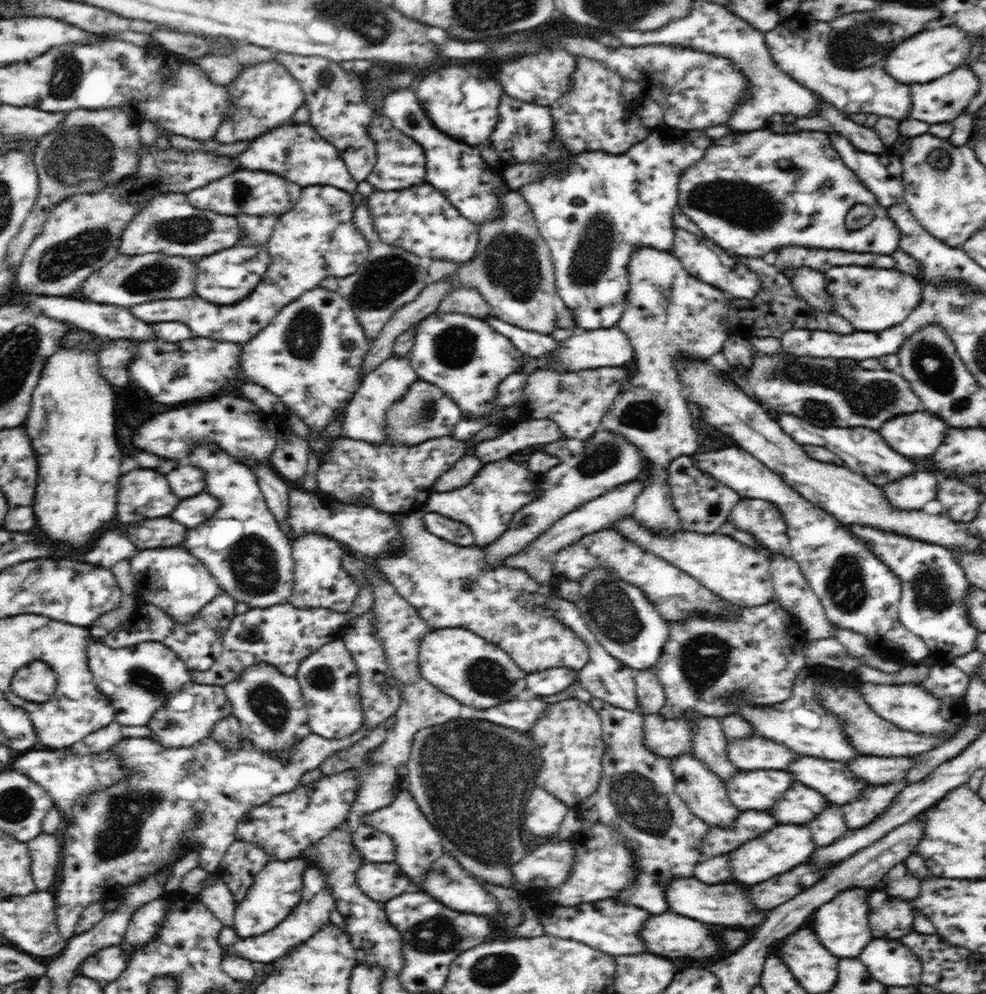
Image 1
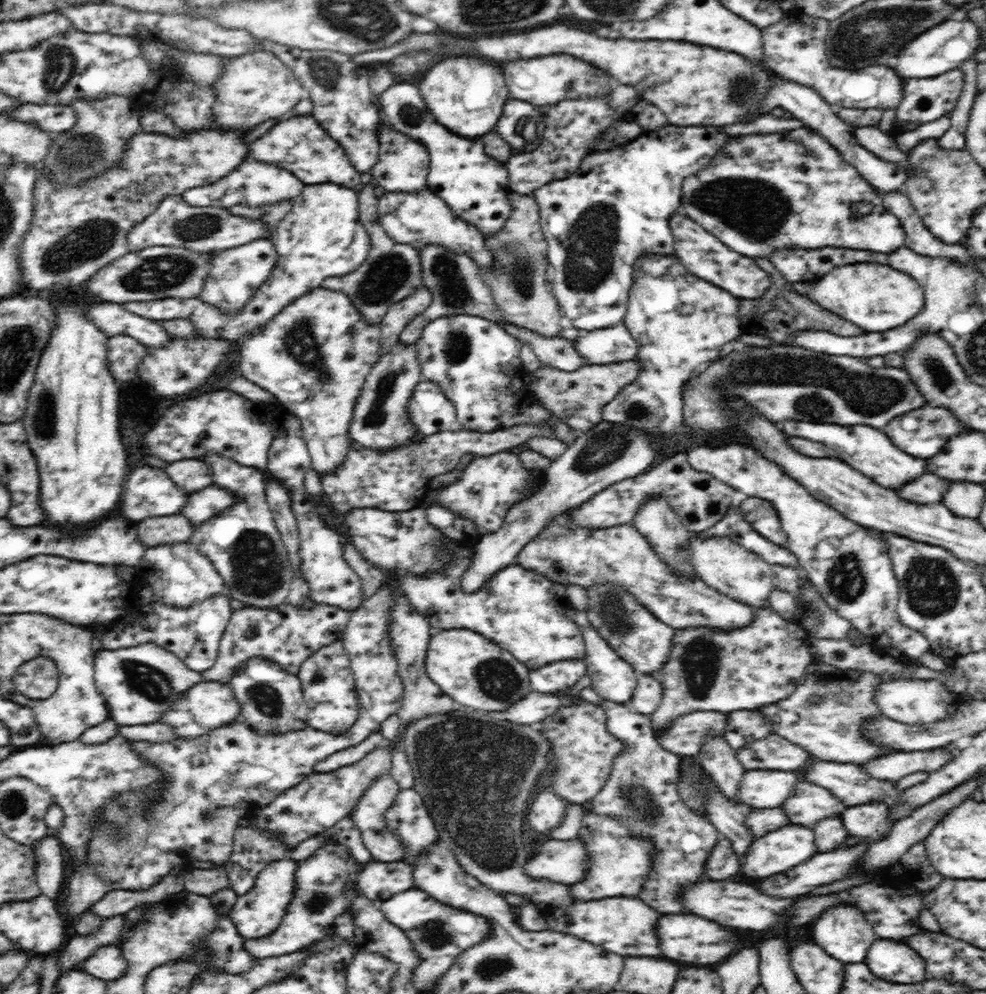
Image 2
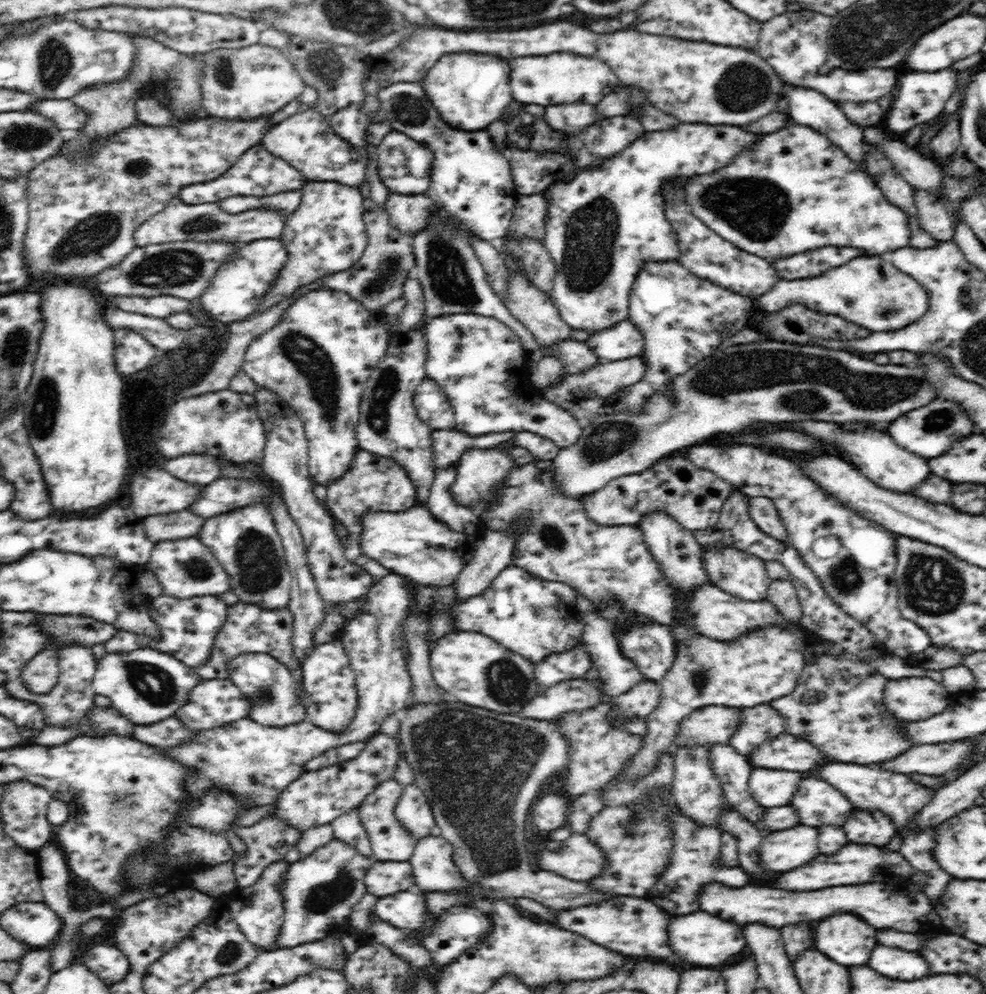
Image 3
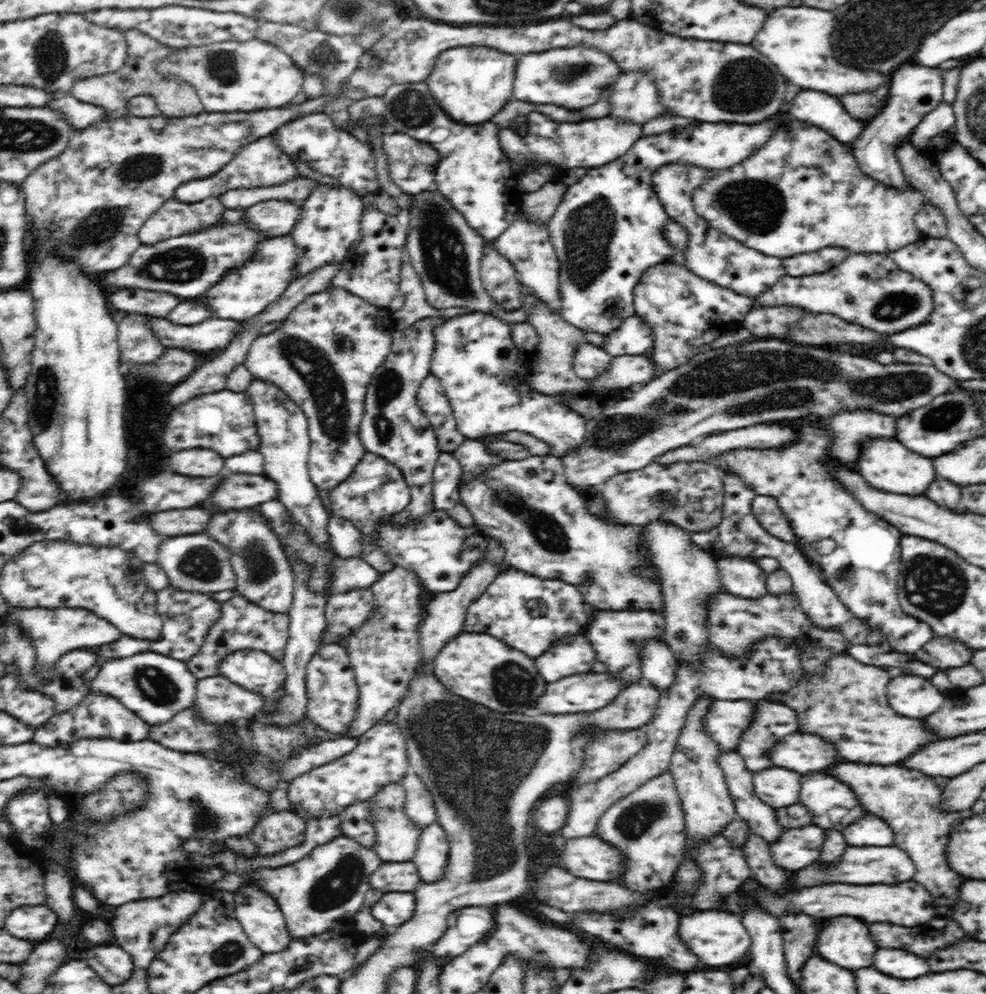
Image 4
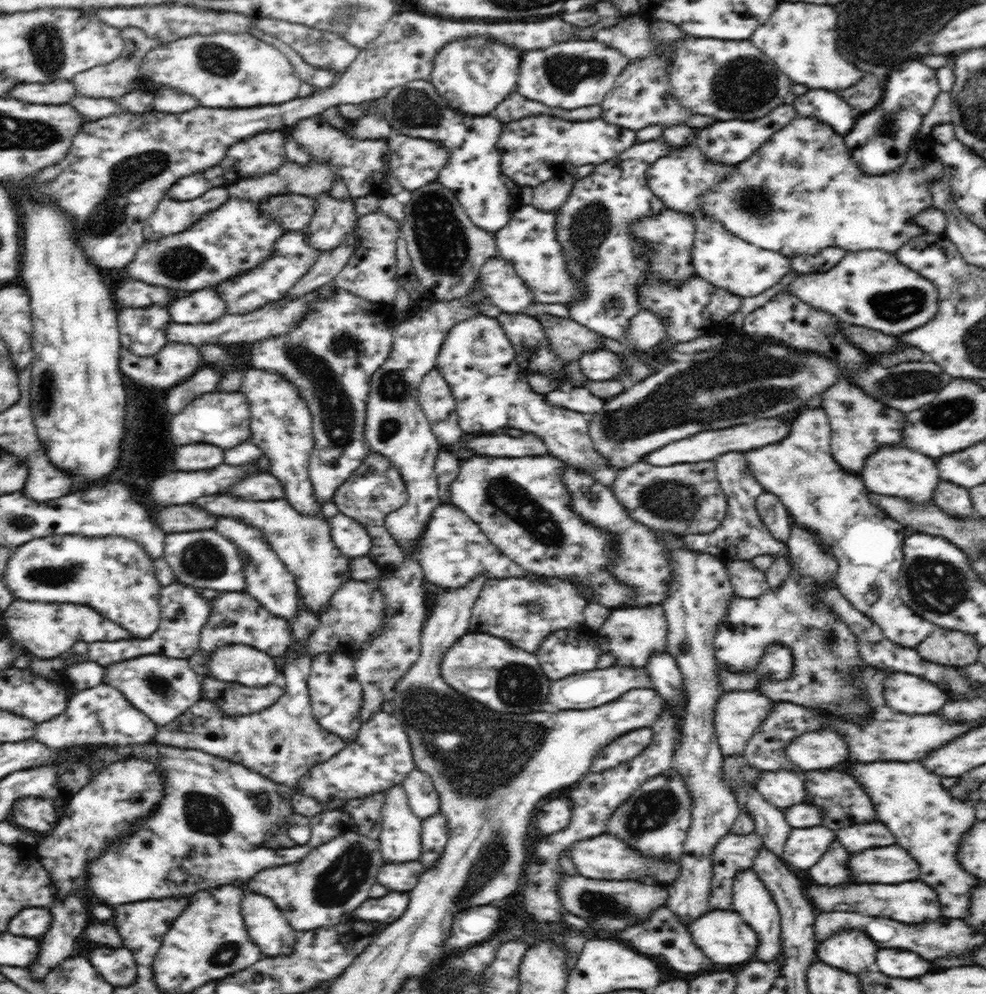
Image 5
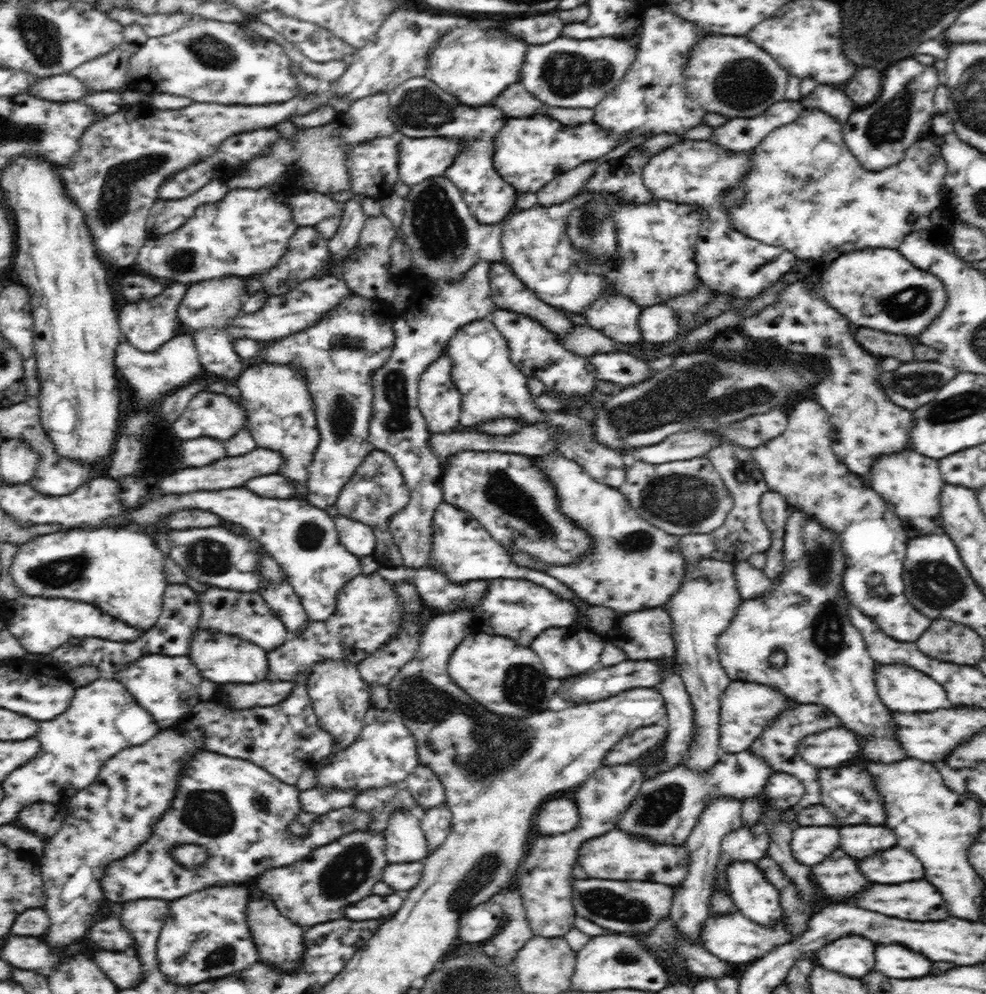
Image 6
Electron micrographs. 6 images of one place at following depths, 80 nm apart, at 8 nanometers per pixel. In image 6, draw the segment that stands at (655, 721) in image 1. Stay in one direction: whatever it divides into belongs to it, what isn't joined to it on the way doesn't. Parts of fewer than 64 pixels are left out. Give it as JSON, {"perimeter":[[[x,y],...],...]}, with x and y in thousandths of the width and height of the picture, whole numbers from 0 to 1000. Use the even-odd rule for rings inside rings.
{"perimeter":[[[741,684],[740,688],[734,692],[731,700],[730,730],[729,730],[729,753],[731,757],[753,757],[760,755],[761,749],[774,738],[774,734],[783,726],[787,720],[793,718],[801,709],[805,709],[802,702],[793,698],[788,692],[782,692],[779,688],[769,688],[768,686]]]}

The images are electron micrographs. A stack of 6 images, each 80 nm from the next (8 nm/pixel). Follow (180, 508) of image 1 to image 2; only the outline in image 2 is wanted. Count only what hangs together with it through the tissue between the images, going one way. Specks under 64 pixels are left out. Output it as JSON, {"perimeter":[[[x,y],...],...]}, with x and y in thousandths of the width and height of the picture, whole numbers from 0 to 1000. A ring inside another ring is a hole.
{"perimeter":[[[207,491],[203,495],[193,497],[189,511],[185,511],[185,519],[189,519],[195,528],[201,528],[224,517],[226,513],[240,506],[242,501],[226,491]]]}

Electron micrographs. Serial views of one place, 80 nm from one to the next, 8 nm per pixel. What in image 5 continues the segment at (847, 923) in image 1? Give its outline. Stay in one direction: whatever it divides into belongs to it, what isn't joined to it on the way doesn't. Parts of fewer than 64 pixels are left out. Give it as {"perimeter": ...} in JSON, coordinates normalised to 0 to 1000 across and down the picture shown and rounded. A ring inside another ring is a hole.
{"perimeter":[[[856,934],[829,949],[829,964],[836,970],[862,980],[872,980],[886,970],[890,951],[874,936]]]}

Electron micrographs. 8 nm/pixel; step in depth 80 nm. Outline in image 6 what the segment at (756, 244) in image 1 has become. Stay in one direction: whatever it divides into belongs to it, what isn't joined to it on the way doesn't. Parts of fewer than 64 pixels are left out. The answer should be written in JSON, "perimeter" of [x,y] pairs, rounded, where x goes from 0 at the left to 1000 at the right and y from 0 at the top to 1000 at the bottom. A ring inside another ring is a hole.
{"perimeter":[[[815,110],[812,117],[801,125],[795,125],[781,133],[773,143],[763,151],[764,168],[761,168],[760,174],[751,180],[748,189],[740,190],[733,193],[733,198],[729,201],[737,209],[739,223],[752,233],[755,237],[760,237],[774,243],[795,248],[797,252],[804,254],[809,261],[819,262],[836,258],[838,254],[852,253],[852,256],[861,255],[866,252],[876,252],[879,249],[903,249],[911,251],[913,244],[923,233],[937,232],[944,228],[944,213],[954,206],[957,191],[956,179],[959,177],[960,165],[956,160],[951,148],[937,138],[929,142],[923,149],[919,150],[915,163],[907,165],[892,173],[878,172],[871,164],[871,161],[861,152],[855,140],[855,125],[840,117],[837,113],[828,110]]]}

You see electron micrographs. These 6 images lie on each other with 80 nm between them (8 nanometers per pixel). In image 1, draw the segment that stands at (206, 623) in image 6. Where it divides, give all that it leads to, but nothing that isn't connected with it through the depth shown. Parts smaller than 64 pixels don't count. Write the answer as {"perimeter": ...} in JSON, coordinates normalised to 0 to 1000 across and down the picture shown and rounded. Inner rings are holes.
{"perimeter":[[[292,606],[277,611],[256,611],[235,622],[226,640],[225,658],[213,673],[194,675],[196,686],[226,691],[235,684],[241,684],[249,672],[265,667],[280,671],[290,680],[299,680],[307,662],[320,656],[328,648],[347,644],[354,626],[355,620],[334,612],[298,612]]]}

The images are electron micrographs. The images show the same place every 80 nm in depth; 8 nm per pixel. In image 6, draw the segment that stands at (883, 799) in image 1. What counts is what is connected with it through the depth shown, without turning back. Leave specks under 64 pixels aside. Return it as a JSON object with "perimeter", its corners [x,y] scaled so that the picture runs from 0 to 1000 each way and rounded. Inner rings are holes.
{"perimeter":[[[869,829],[850,834],[852,853],[864,863],[876,863],[910,849],[908,837],[897,830]]]}

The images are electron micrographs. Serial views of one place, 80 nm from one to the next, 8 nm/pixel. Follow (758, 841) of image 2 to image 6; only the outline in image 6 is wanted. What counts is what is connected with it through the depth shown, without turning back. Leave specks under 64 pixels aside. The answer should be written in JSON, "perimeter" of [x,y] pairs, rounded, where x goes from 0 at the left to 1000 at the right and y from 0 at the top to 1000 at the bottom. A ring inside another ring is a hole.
{"perimeter":[[[809,831],[804,834],[801,848],[805,864],[811,869],[825,872],[836,867],[840,859],[852,849],[852,836],[846,831]]]}

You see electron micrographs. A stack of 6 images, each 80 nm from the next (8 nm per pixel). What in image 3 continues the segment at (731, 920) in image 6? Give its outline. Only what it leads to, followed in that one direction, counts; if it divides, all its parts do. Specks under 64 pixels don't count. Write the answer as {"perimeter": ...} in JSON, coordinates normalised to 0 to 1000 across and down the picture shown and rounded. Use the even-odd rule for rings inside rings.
{"perimeter":[[[714,916],[702,918],[698,922],[684,922],[684,926],[680,926],[677,930],[678,951],[687,960],[696,966],[696,968],[704,968],[704,970],[712,970],[712,972],[728,972],[741,966],[752,958],[758,956],[758,948],[753,942],[754,934],[748,930],[738,930],[736,926],[728,926],[728,922],[720,922]]]}

